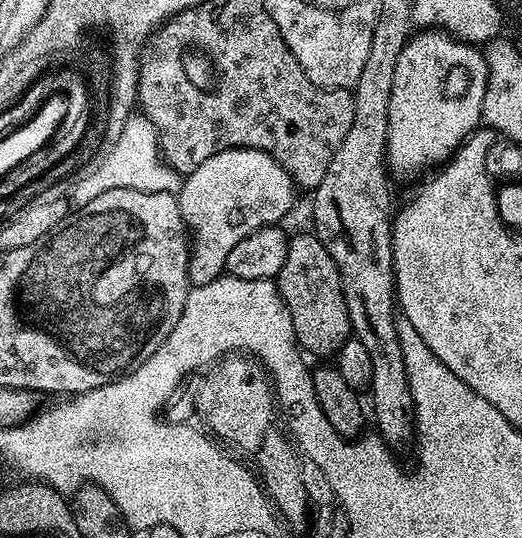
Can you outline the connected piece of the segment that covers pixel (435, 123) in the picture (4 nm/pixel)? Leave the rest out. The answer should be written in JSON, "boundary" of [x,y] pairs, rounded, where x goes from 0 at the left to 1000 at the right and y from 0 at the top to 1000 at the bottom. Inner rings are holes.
{"boundary":[[[841,52],[789,61],[768,89],[761,134],[753,134],[753,178],[745,178],[739,307],[747,322],[803,323],[808,316],[824,318],[854,301],[897,253],[920,240],[931,162],[933,104],[916,84],[881,78]]]}

